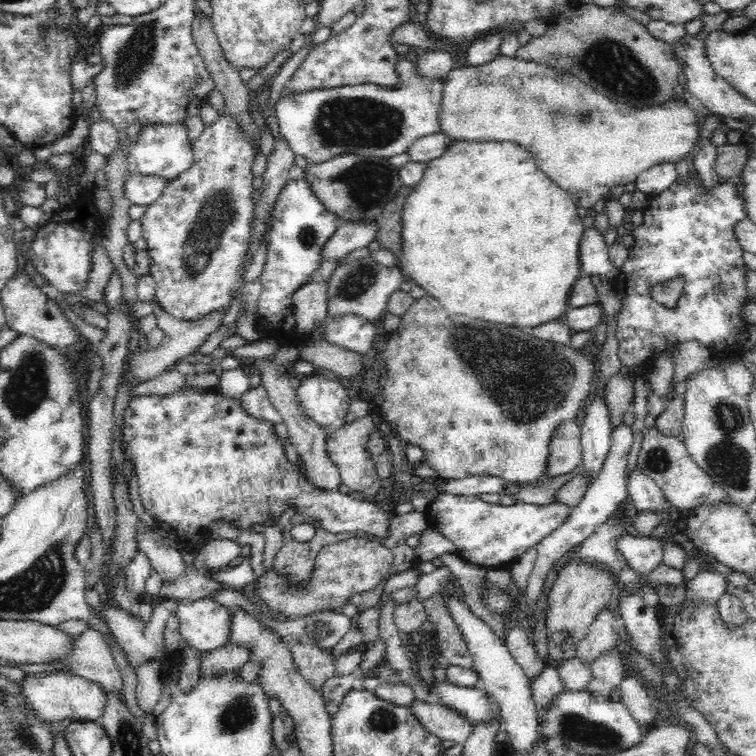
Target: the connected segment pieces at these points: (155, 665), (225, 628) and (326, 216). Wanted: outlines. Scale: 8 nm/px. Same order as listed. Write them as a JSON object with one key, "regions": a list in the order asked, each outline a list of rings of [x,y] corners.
{"regions":[[[[150,659],[140,668],[135,668],[137,674],[136,696],[140,708],[147,714],[152,713],[154,706],[158,704],[158,697],[163,688],[163,678],[160,672],[160,663],[156,659]]],[[[213,597],[179,601],[173,614],[178,621],[178,632],[187,646],[207,653],[230,643],[231,609]]],[[[306,176],[286,182],[273,207],[271,227],[267,232],[267,253],[264,268],[259,276],[262,293],[256,314],[261,320],[264,338],[276,341],[280,347],[296,347],[309,343],[312,338],[303,338],[296,330],[292,306],[293,295],[308,282],[308,278],[322,263],[324,243],[342,223],[335,212],[328,212],[315,195]]]]}

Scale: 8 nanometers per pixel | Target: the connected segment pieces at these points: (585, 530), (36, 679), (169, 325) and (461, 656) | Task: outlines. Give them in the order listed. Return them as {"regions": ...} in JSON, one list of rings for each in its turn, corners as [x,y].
{"regions":[[[[622,423],[611,432],[611,445],[602,470],[600,470],[598,476],[593,480],[590,488],[586,490],[580,503],[572,509],[572,514],[570,514],[564,524],[545,538],[542,538],[535,545],[537,548],[537,560],[535,561],[533,572],[528,577],[525,596],[521,600],[527,621],[531,620],[536,610],[538,596],[542,592],[548,572],[554,567],[554,562],[570,552],[576,545],[579,545],[584,539],[588,538],[588,536],[592,536],[604,522],[609,520],[614,510],[617,510],[618,506],[624,500],[628,499],[629,494],[625,485],[625,476],[627,474],[626,460],[628,460],[632,443],[632,428],[630,425]]],[[[52,671],[50,674],[30,673],[26,675],[19,684],[21,696],[27,702],[27,708],[35,718],[41,718],[45,722],[60,722],[60,720],[101,720],[103,715],[107,694],[103,686],[86,680],[82,676]]],[[[154,302],[153,305],[157,326],[164,331],[164,336],[162,342],[158,346],[152,346],[152,348],[149,348],[149,344],[142,341],[138,348],[136,348],[136,352],[128,360],[128,368],[126,368],[128,384],[126,385],[132,389],[132,392],[137,384],[166,372],[165,370],[168,367],[176,365],[181,358],[194,353],[194,350],[198,350],[206,342],[206,338],[220,328],[222,318],[227,313],[226,311],[214,311],[199,319],[185,321],[169,315],[158,303]]],[[[441,589],[438,590],[436,597],[430,596],[422,602],[427,612],[427,620],[433,624],[433,629],[438,635],[439,650],[451,665],[473,668],[473,658],[467,642],[456,627],[449,610],[444,609],[443,596],[444,591]]]]}

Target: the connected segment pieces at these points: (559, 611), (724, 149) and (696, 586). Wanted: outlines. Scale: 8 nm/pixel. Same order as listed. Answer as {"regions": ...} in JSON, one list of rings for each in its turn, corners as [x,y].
{"regions":[[[[568,562],[557,574],[547,595],[546,636],[548,654],[545,660],[553,665],[564,659],[576,657],[579,642],[588,635],[590,626],[600,610],[606,607],[616,595],[618,578],[608,573],[604,565],[592,565],[592,562],[578,564]]],[[[726,144],[717,148],[718,156],[714,164],[716,180],[738,178],[748,160],[748,151],[742,144]]],[[[703,565],[698,574],[685,584],[685,588],[686,600],[712,600],[717,603],[727,592],[727,576]]]]}

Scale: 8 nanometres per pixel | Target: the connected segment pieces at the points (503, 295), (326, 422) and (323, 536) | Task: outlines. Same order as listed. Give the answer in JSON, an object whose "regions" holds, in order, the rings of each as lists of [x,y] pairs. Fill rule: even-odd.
{"regions":[[[[482,140],[477,142],[469,141],[454,141],[448,148],[446,152],[442,154],[439,158],[426,163],[426,168],[424,171],[424,176],[422,180],[412,189],[412,192],[408,195],[407,201],[405,202],[403,208],[403,227],[402,227],[402,248],[401,254],[396,262],[403,272],[404,276],[410,278],[413,285],[422,286],[426,290],[428,296],[434,296],[436,300],[442,302],[442,306],[448,310],[452,308],[452,314],[464,314],[464,316],[470,316],[470,318],[480,318],[480,320],[486,320],[486,322],[502,322],[502,324],[508,324],[508,326],[516,326],[516,328],[532,328],[538,327],[539,324],[551,323],[552,321],[558,321],[560,317],[566,314],[568,307],[568,297],[571,295],[572,286],[579,279],[580,265],[579,265],[579,244],[584,232],[584,226],[582,225],[582,217],[576,213],[575,203],[571,200],[571,196],[568,192],[565,192],[563,188],[560,188],[555,182],[552,182],[550,178],[544,176],[538,168],[536,168],[536,161],[532,157],[532,154],[521,148],[518,144],[514,143],[500,143],[500,142],[482,142]]],[[[331,375],[301,377],[300,386],[295,390],[298,402],[312,420],[328,430],[344,424],[352,398]]],[[[294,516],[288,524],[282,526],[284,541],[274,558],[276,573],[290,576],[295,584],[308,584],[308,578],[313,575],[317,555],[325,546],[346,541],[348,534],[332,534],[324,531],[320,520],[308,516]],[[309,523],[316,528],[316,535],[309,542],[297,542],[292,539],[290,531],[298,524]]]]}

